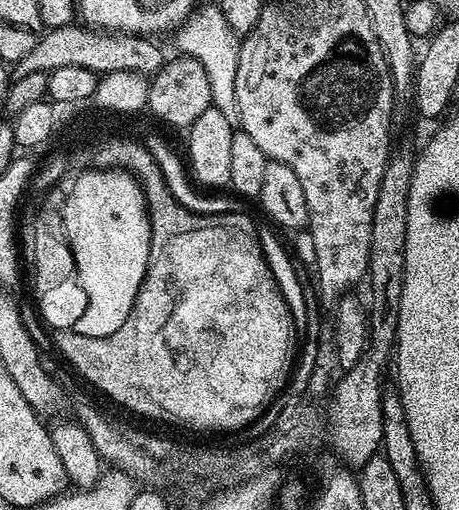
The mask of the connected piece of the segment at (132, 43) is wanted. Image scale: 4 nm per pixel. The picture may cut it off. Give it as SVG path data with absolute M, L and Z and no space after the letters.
M82 24L62 26L56 30L47 30L38 44L18 62L17 70L19 74L28 74L44 68L77 66L93 70L99 76L122 70L136 70L141 75L154 76L163 67L165 55L151 42L154 41L147 36L104 32Z

